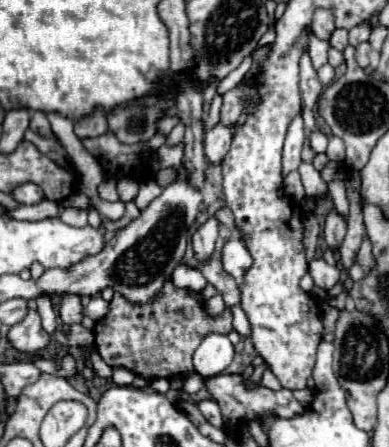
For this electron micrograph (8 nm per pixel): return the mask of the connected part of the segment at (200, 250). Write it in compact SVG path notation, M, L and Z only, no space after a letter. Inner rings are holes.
M215 218L205 222L199 230L195 230L195 234L193 234L193 252L195 252L195 258L199 262L207 262L211 258L211 254L215 250L217 230L219 230L219 222Z

